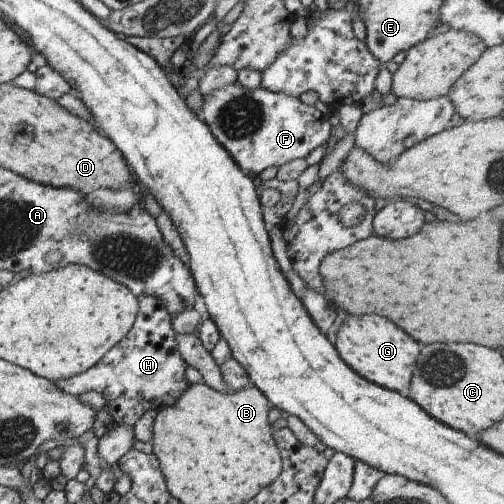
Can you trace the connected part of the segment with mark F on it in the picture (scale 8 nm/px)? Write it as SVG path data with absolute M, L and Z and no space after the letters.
M237 82L210 92L204 98L201 117L210 127L214 138L228 151L234 162L244 172L254 172L254 174L260 174L264 168L270 166L280 167L298 158L305 159L312 150L322 146L322 143L327 143L332 128L327 115L323 115L314 105L303 104L299 98L286 96L282 92L274 94L262 87L248 90Z

